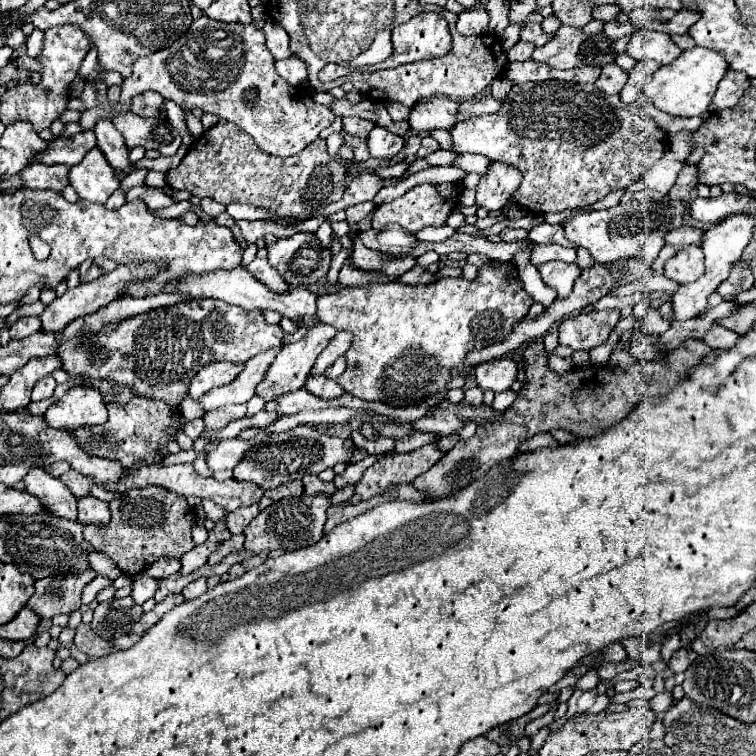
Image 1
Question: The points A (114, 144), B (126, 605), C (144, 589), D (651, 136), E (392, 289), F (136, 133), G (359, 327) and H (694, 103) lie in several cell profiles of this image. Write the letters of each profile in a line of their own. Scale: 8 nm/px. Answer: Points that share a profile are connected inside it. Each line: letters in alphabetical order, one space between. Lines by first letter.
A
B
C
D
E G
F
H

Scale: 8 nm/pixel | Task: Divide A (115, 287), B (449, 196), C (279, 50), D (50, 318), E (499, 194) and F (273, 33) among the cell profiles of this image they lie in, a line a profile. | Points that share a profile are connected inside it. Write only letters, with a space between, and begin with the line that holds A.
A D
B
C F
E

